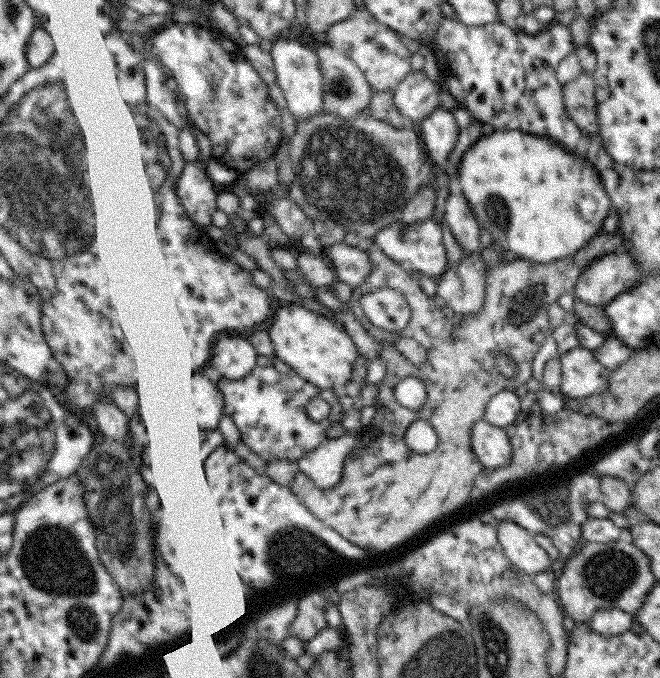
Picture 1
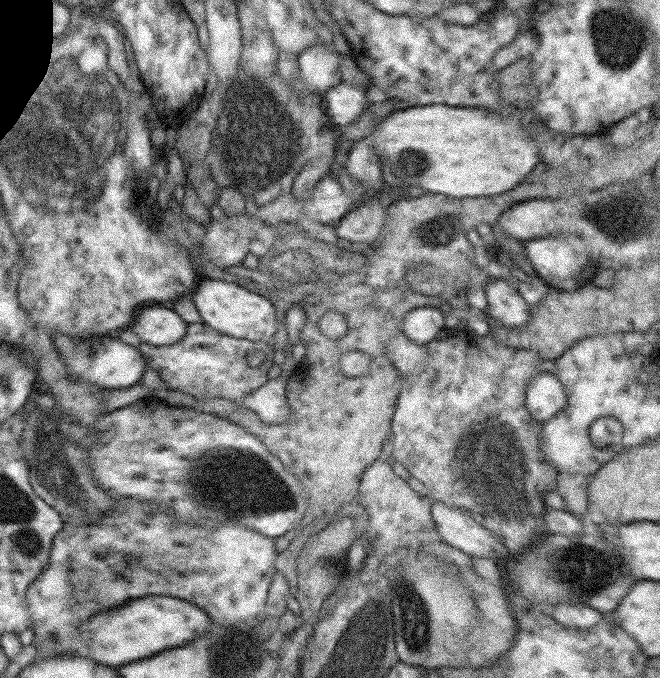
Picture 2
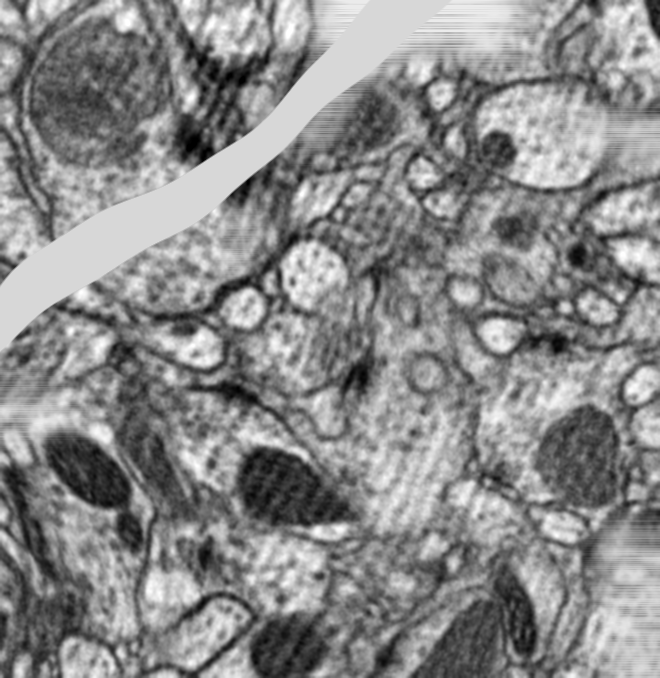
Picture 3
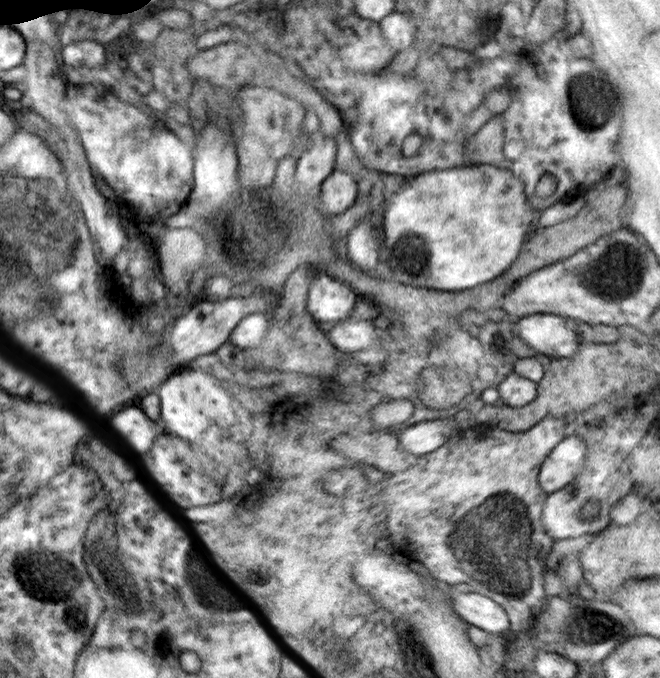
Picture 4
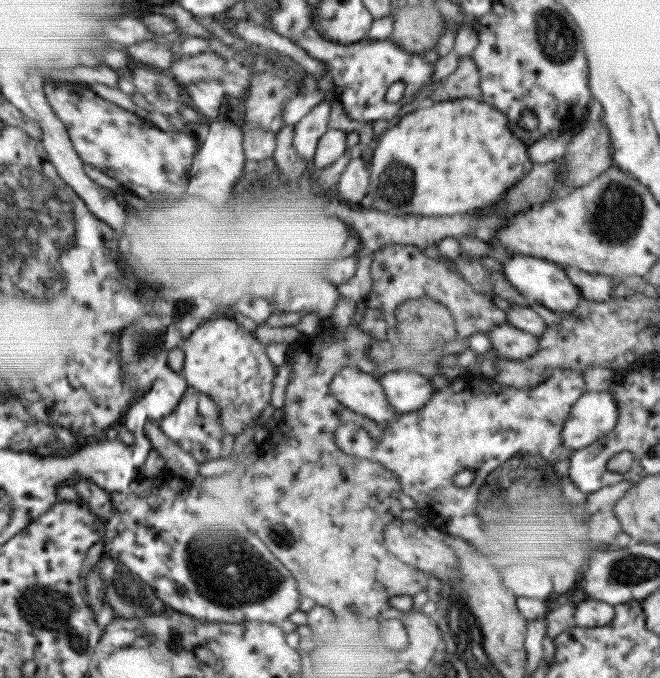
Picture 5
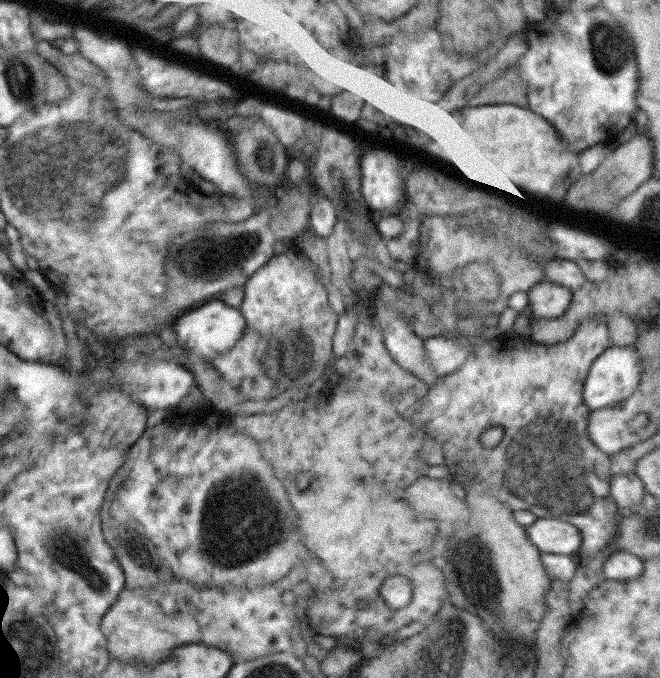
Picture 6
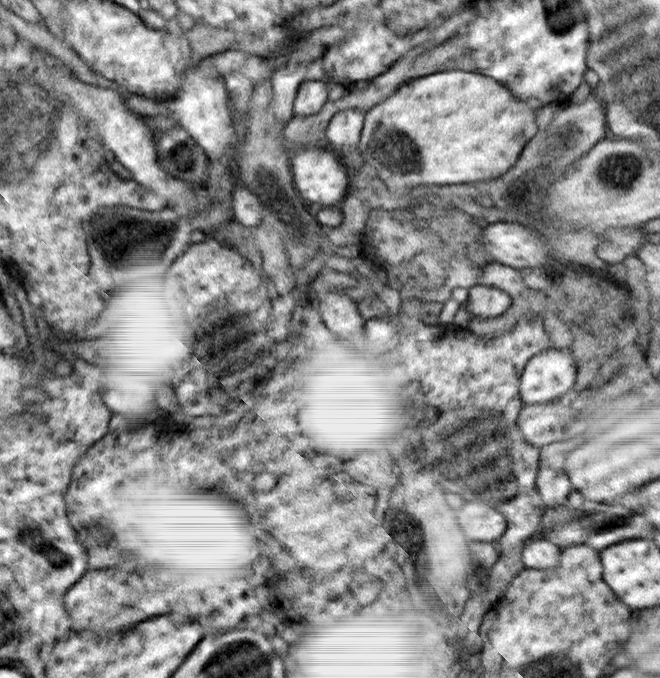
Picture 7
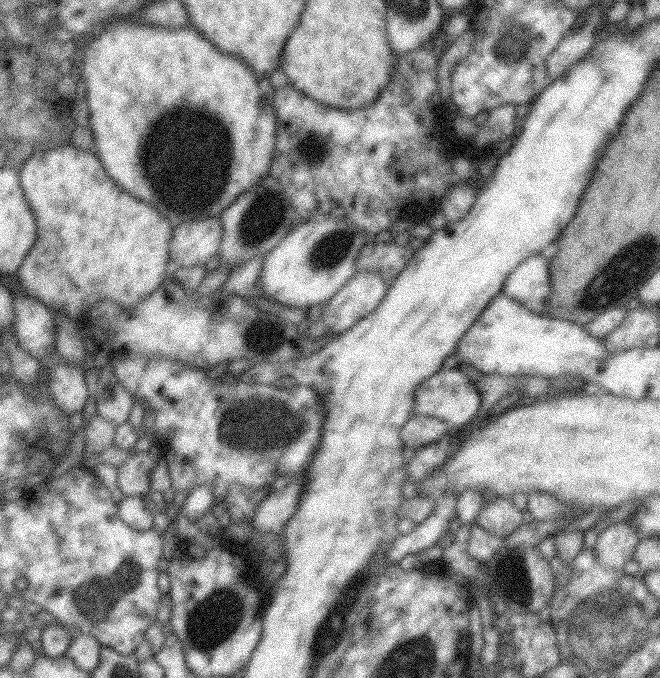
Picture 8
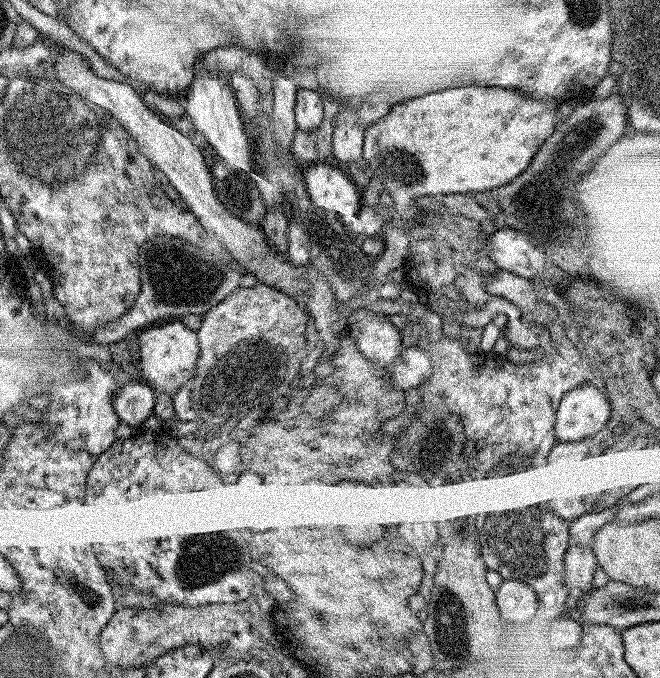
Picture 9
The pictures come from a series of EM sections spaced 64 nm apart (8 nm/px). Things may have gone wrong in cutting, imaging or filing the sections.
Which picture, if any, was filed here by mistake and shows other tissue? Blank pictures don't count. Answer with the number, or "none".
8

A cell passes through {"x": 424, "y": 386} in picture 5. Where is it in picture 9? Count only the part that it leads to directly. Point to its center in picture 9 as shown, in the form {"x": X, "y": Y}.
{"x": 411, "y": 367}

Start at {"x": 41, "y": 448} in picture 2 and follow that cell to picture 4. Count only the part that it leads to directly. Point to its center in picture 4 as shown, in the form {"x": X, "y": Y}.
{"x": 120, "y": 589}

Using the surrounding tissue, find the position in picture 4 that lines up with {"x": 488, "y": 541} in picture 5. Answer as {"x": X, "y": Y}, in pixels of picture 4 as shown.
{"x": 451, "y": 569}

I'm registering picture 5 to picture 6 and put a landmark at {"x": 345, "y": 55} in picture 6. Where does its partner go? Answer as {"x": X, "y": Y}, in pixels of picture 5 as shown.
{"x": 300, "y": 102}

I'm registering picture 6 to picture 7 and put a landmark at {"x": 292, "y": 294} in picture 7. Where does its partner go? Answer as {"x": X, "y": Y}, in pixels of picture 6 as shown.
{"x": 356, "y": 310}

